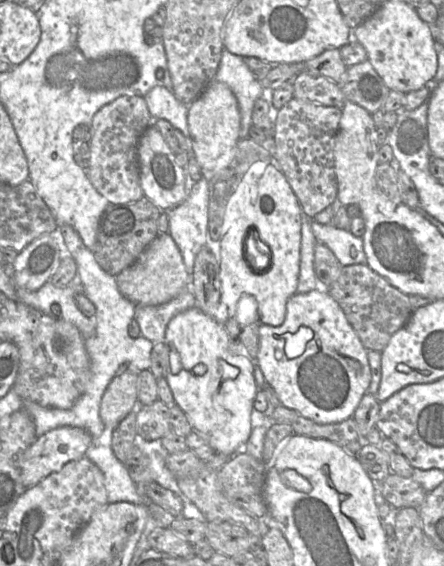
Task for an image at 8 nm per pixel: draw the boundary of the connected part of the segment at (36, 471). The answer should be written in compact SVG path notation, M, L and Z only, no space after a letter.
M62 426L39 436L21 456L21 481L25 488L32 487L48 475L58 472L70 462L85 456L93 444L92 436L81 427Z

